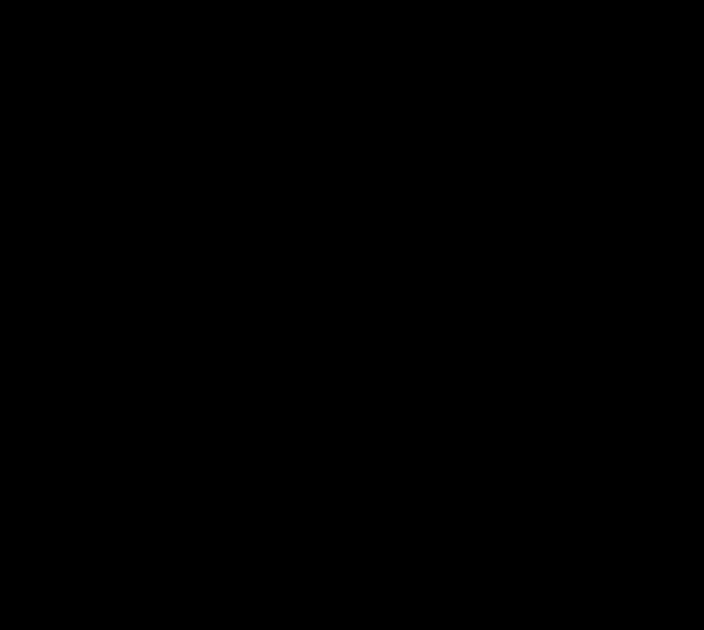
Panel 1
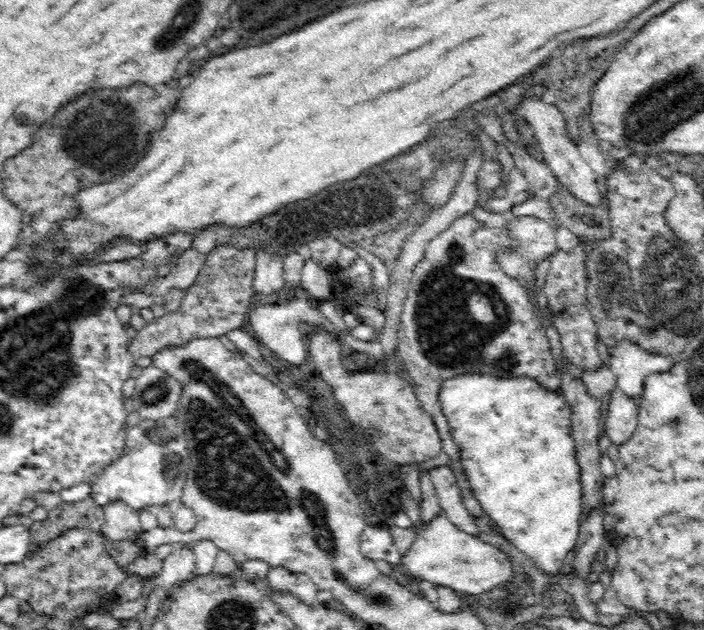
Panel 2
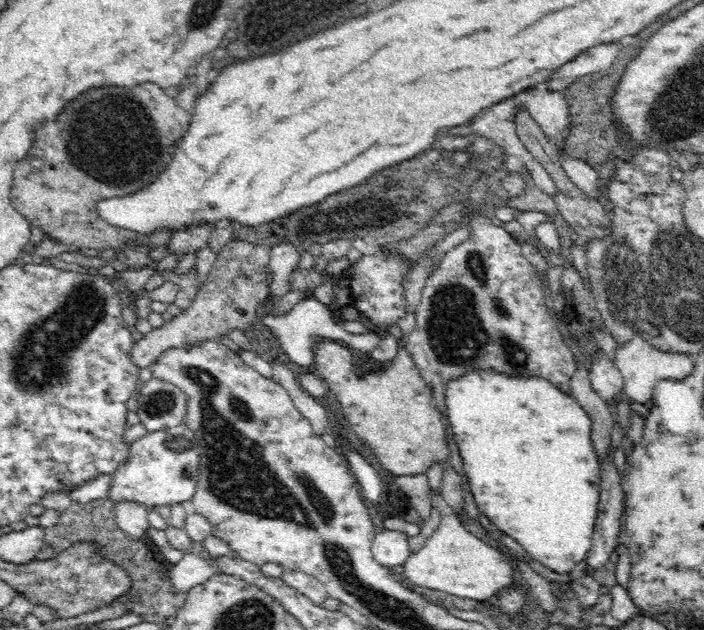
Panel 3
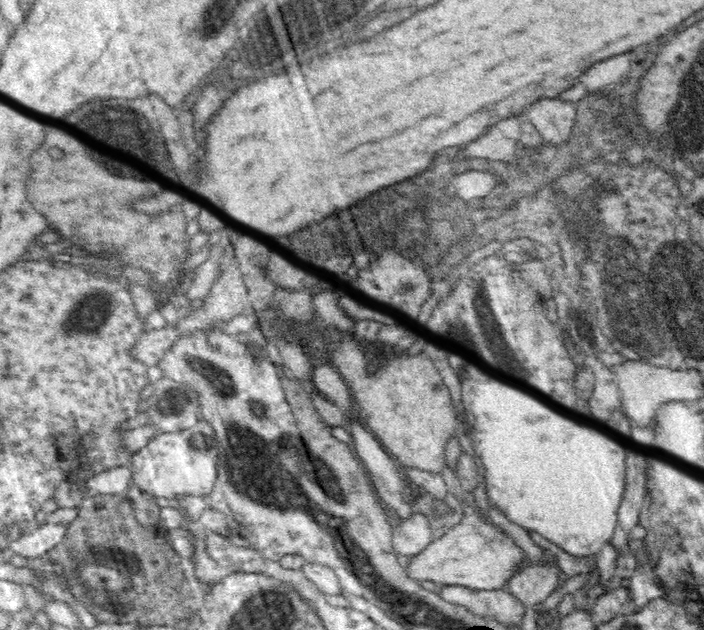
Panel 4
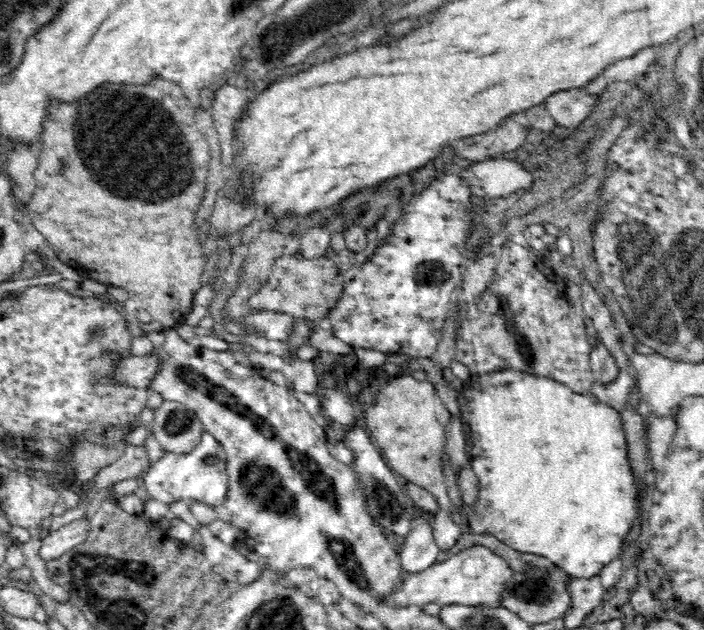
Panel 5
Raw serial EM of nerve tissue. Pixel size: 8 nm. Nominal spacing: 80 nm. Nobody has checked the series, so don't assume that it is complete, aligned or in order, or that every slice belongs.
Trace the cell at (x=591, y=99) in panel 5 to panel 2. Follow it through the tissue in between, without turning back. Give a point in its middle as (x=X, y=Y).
(x=547, y=121)

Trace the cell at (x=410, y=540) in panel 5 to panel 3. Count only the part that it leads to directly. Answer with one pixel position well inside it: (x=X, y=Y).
(x=392, y=548)

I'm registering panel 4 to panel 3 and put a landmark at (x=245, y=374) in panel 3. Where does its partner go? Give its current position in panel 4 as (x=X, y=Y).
(x=251, y=363)

